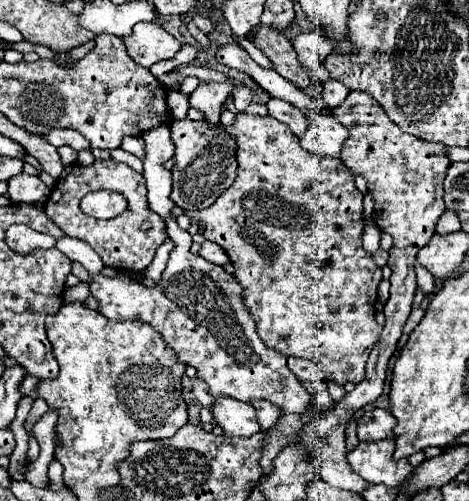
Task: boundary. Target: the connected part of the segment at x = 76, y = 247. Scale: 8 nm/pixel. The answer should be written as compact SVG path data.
M167 125L161 129L151 129L143 133L145 139L145 157L143 157L143 175L147 179L149 205L157 211L167 223L169 239L175 243L163 277L153 287L143 287L137 281L131 281L127 275L119 273L117 277L105 277L103 261L91 249L89 243L73 237L61 237L57 241L57 249L65 253L69 259L79 261L91 275L91 295L99 299L99 311L105 317L115 321L141 319L151 323L157 329L167 345L177 353L179 361L185 365L193 365L197 369L197 377L205 379L209 385L209 393L213 397L227 395L239 401L249 402L251 399L267 399L281 409L281 415L301 415L305 407L311 403L309 391L303 387L297 377L287 367L287 357L267 349L263 339L257 335L257 325L243 301L241 283L229 275L221 265L215 265L199 255L191 253L191 235L189 231L177 225L173 219L173 209L177 207L171 201L171 171L163 169L161 163L173 157L173 141Z

